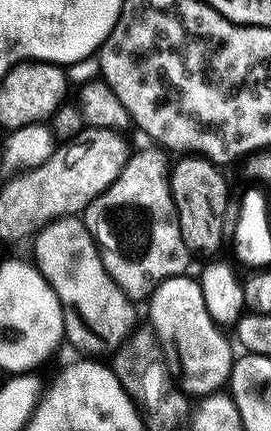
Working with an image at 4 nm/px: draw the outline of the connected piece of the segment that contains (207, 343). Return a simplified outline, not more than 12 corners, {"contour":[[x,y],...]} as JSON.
{"contour":[[198,278],[161,281],[146,307],[188,396],[228,386],[233,343]]}

